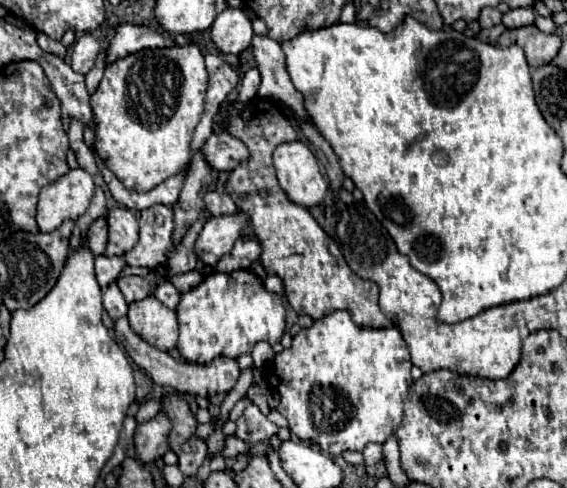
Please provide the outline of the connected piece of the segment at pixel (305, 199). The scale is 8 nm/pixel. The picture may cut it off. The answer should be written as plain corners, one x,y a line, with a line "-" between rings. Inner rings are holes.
283,142
273,154
277,180
287,196
305,208
324,202
329,184
305,142

